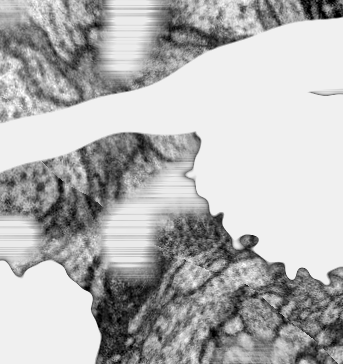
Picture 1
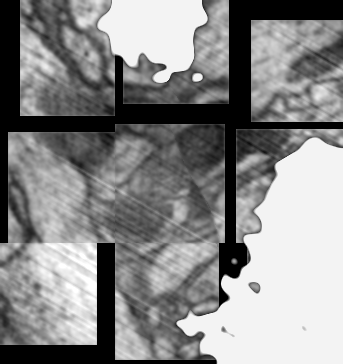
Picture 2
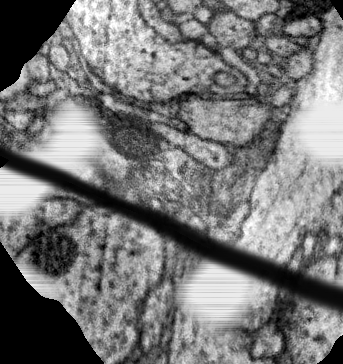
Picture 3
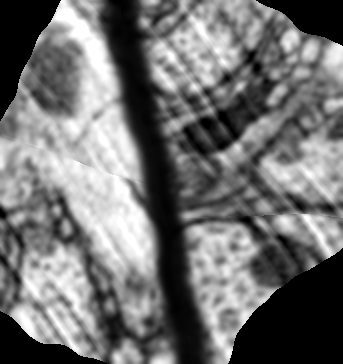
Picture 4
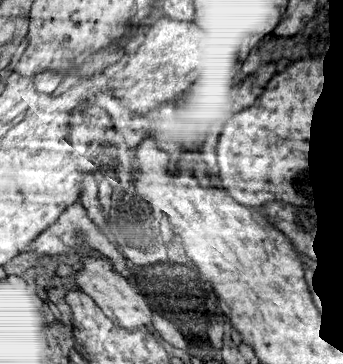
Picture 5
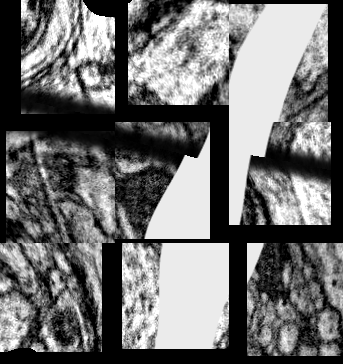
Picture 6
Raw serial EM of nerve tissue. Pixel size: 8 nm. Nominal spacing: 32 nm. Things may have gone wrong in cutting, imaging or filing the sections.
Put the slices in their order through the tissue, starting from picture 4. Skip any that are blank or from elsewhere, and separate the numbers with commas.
4, 3, 2, 1, 6, 5

